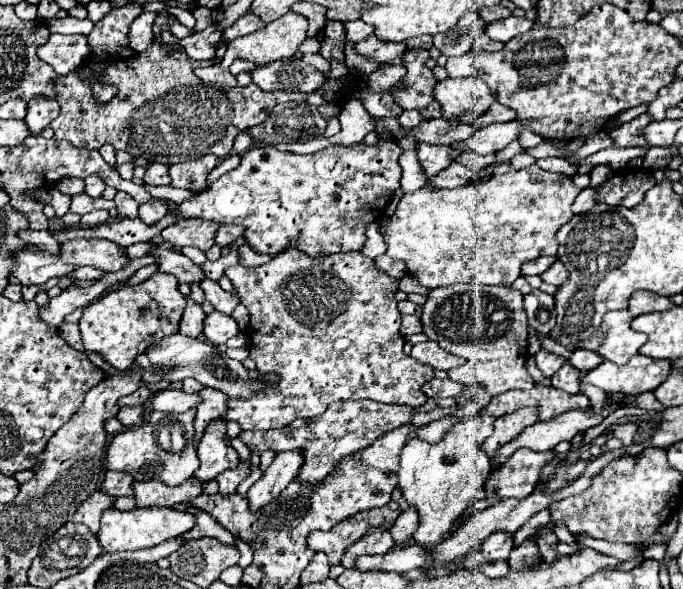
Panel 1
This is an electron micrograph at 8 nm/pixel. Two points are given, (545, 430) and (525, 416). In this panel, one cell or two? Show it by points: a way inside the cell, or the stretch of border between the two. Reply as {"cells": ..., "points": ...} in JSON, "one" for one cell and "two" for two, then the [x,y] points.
{"cells":"two","points":[[492,461],[500,447],[516,439],[526,427],[534,425],[537,421]]}

